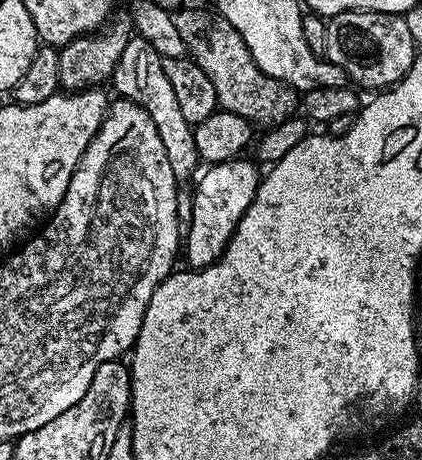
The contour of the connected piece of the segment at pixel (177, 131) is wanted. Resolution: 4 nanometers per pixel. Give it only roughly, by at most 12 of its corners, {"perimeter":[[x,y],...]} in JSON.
{"perimeter":[[132,36],[113,86],[153,119],[176,182],[196,176],[194,128],[153,43]]}

